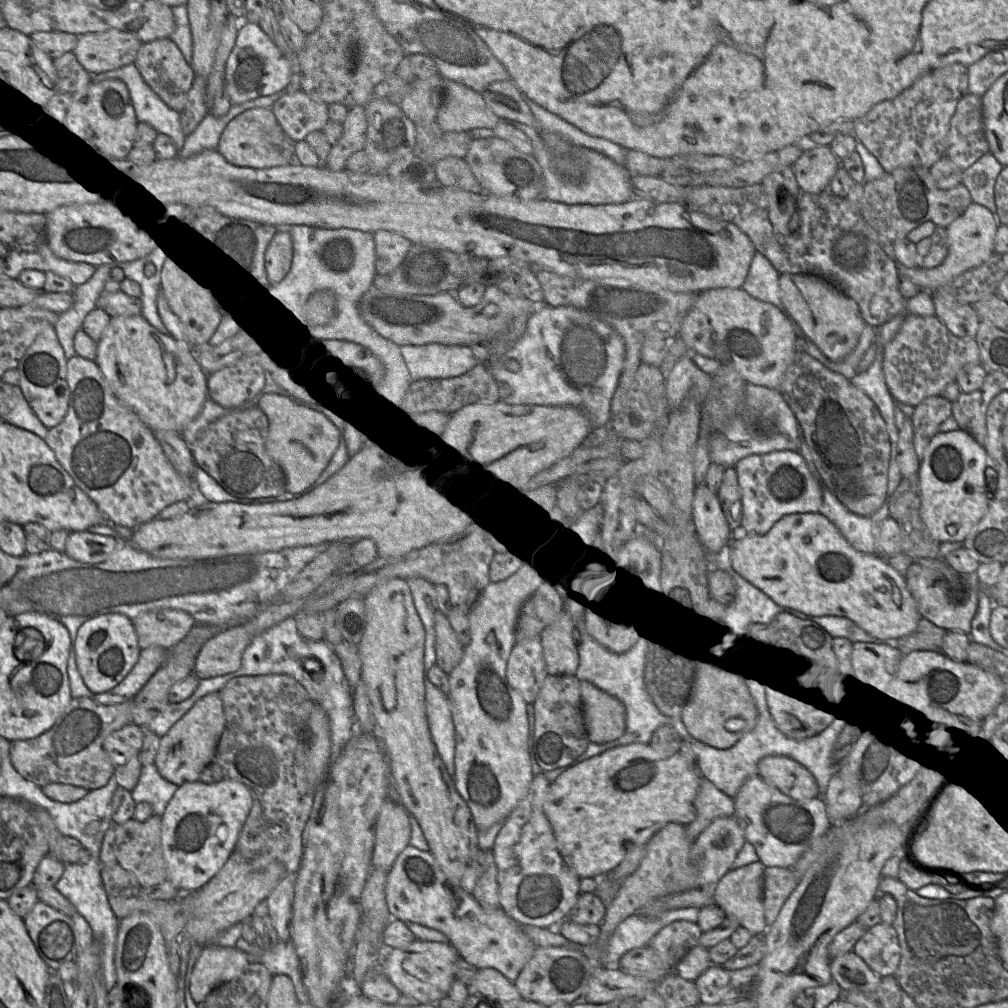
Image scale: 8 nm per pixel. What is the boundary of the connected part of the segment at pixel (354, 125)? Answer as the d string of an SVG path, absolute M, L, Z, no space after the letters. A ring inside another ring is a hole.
M365 105L350 108L343 125L340 140L332 146L328 159L323 166L331 171L345 169L349 157L365 148L367 137L367 118Z

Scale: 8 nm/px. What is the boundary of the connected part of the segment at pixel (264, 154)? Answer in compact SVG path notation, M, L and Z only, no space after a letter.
M254 108L235 116L224 128L217 151L231 164L251 168L271 168L295 163L294 141L283 131L272 110Z

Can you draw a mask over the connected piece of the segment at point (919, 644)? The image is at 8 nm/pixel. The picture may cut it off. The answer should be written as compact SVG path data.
M922 618L913 633L896 641L896 648L903 656L913 651L932 651L944 655L942 644L946 632L945 629Z

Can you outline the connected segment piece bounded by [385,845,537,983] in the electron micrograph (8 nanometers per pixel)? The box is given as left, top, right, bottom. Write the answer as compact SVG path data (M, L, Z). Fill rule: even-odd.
M408 845L398 855L388 870L385 894L387 906L393 919L405 923L414 922L441 932L449 939L449 944L457 950L459 956L469 964L478 969L494 968L513 983L531 960L537 948L523 932L521 925L505 914L501 908L484 909L472 894L467 893L460 886L452 886L448 883L430 852L420 851L411 845Z

